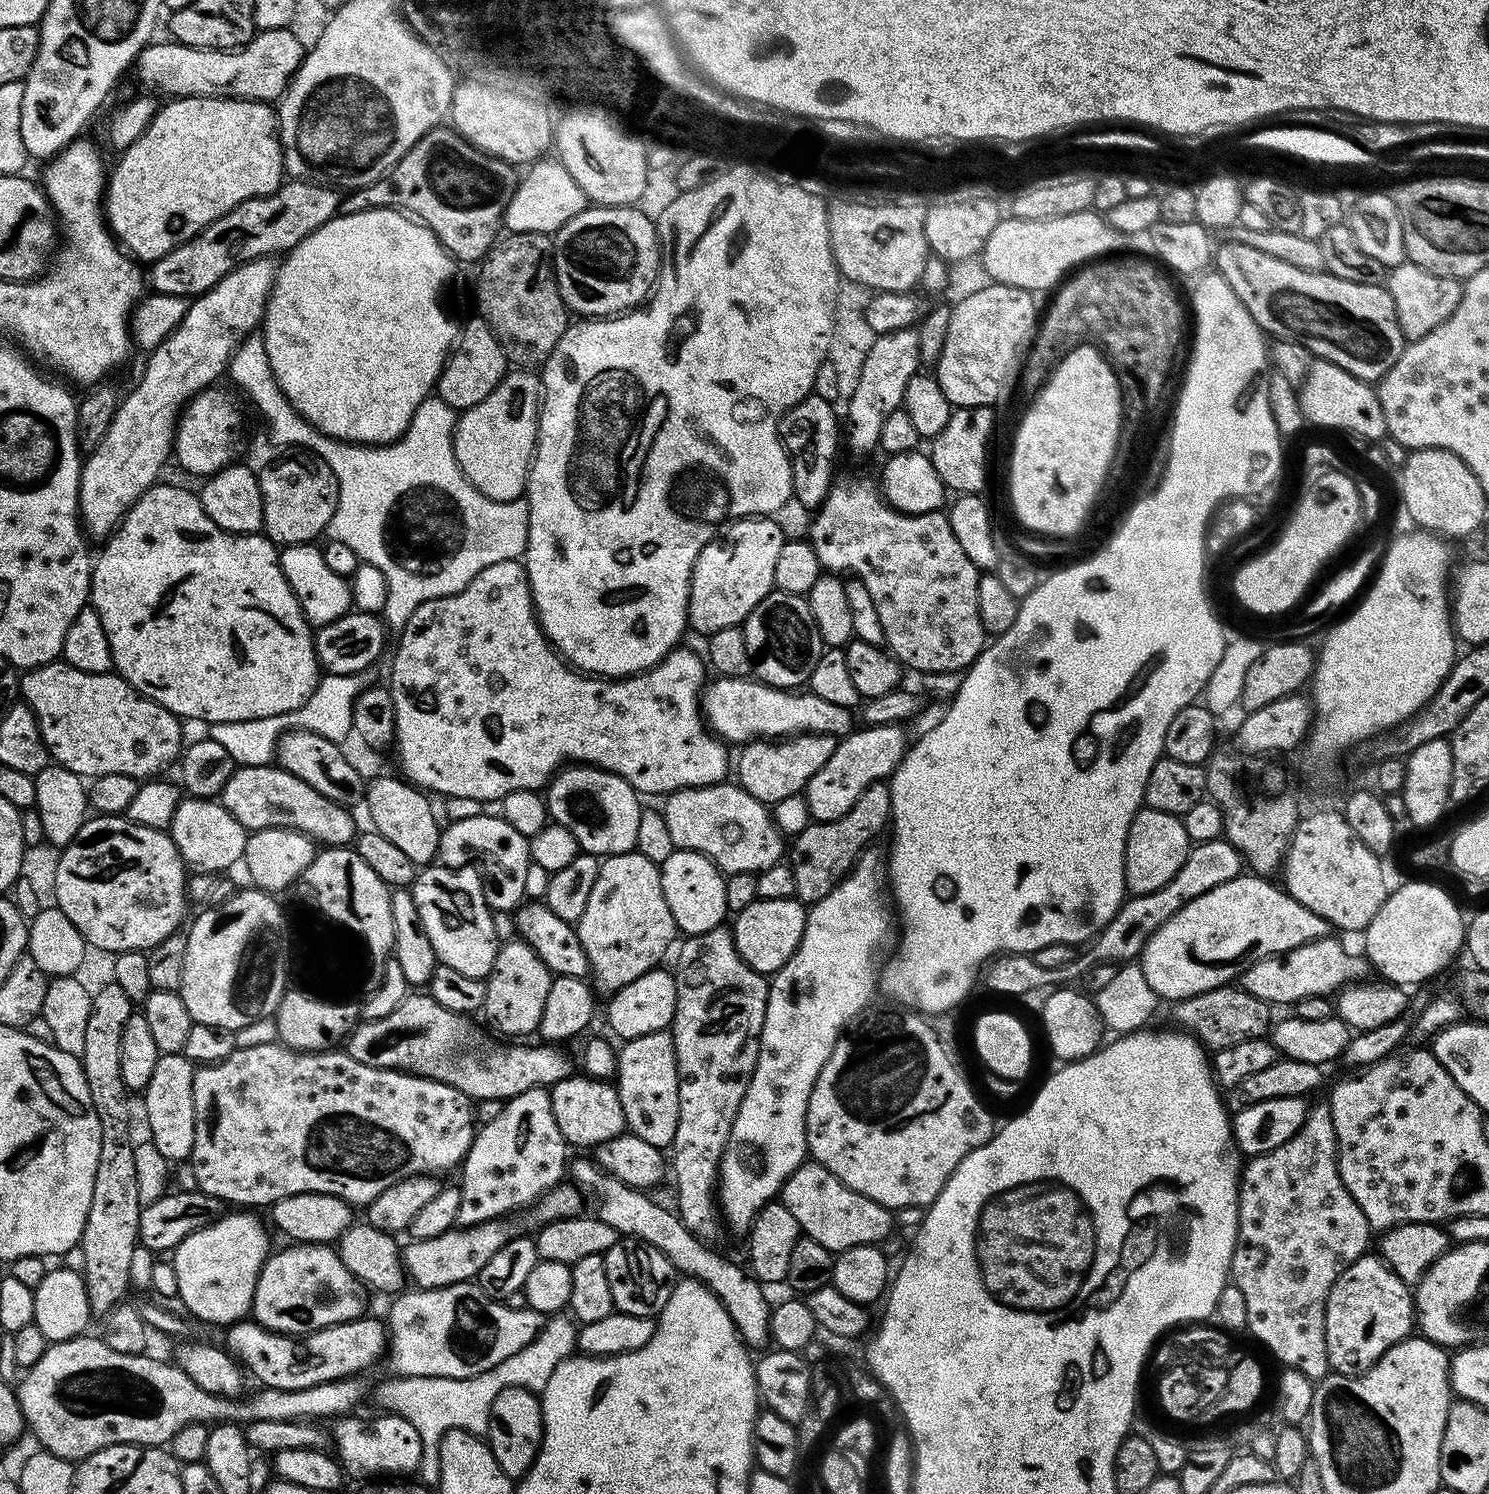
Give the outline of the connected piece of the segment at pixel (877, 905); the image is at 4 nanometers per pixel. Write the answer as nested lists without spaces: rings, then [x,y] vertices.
[[[865,850],[861,852],[859,858],[856,859],[855,864],[852,866],[852,871],[840,881],[840,885],[834,890],[830,890],[830,894],[826,898],[822,898],[818,903],[811,905],[807,909],[808,921],[804,927],[802,942],[798,946],[798,950],[792,955],[790,962],[786,962],[786,966],[782,966],[771,977],[768,986],[768,1001],[766,1002],[766,1018],[762,1022],[762,1030],[760,1031],[760,1049],[756,1059],[756,1068],[752,1071],[752,1077],[746,1086],[746,1094],[742,1098],[742,1106],[738,1106],[738,1114],[734,1118],[734,1126],[730,1130],[730,1138],[724,1147],[718,1173],[718,1208],[722,1213],[723,1223],[727,1227],[729,1224],[734,1231],[740,1232],[740,1234],[747,1233],[753,1222],[755,1222],[757,1214],[783,1193],[784,1183],[788,1181],[790,1174],[794,1174],[794,1170],[798,1170],[801,1164],[809,1159],[808,1139],[806,1138],[806,1106],[810,1106],[810,1094],[814,1090],[814,1082],[818,1082],[818,1074],[822,1074],[822,1066],[826,1066],[834,1046],[839,1042],[840,1037],[845,1035],[846,1029],[849,1027],[848,1020],[854,1019],[867,1006],[868,999],[872,996],[872,991],[874,993],[877,991],[878,960],[876,964],[876,955],[883,950],[884,943],[891,936],[893,939],[894,904],[890,899],[885,857],[881,853],[879,856],[878,853],[872,851]]]

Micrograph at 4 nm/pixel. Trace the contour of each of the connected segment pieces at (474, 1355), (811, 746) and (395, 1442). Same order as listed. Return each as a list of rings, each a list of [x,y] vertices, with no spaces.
[[[474,1282],[404,1290],[395,1297],[386,1315],[388,1347],[386,1361],[393,1377],[425,1376],[465,1380],[486,1370],[494,1370],[498,1362],[506,1362],[510,1354],[518,1354],[544,1327],[545,1315],[532,1308],[510,1310],[510,1306],[490,1299]]]
[[[802,732],[773,742],[771,739],[753,740],[741,747],[740,761],[735,761],[734,772],[737,772],[741,788],[758,798],[766,805],[782,802],[782,798],[790,798],[803,793],[805,786],[826,766],[826,762],[834,754],[837,741],[831,736],[823,736],[821,732]]]
[[[356,1414],[335,1417],[330,1438],[337,1460],[349,1478],[366,1478],[378,1474],[410,1474],[419,1469],[422,1458],[422,1438],[414,1424],[404,1416],[383,1414],[374,1420],[364,1420]]]

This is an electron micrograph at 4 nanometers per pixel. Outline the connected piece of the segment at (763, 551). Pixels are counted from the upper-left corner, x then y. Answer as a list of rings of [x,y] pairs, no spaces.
[[[772,518],[733,520],[698,554],[688,594],[691,631],[711,634],[726,626],[743,625],[754,606],[773,591],[774,565],[786,539],[786,533],[774,521]]]

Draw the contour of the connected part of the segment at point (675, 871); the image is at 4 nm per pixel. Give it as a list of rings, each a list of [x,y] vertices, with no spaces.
[[[673,850],[659,865],[659,870],[666,906],[670,906],[676,927],[685,937],[706,934],[706,930],[714,930],[725,923],[724,916],[729,915],[724,885],[726,876],[709,856],[703,856],[700,852]]]

